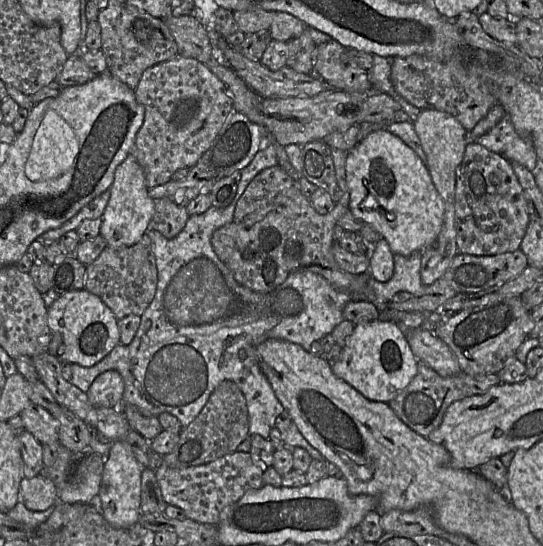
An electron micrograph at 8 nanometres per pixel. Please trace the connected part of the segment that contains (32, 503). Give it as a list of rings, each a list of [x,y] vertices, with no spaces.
[[[40,474],[24,478],[20,483],[22,501],[32,511],[44,511],[58,502],[58,487],[48,477]]]

